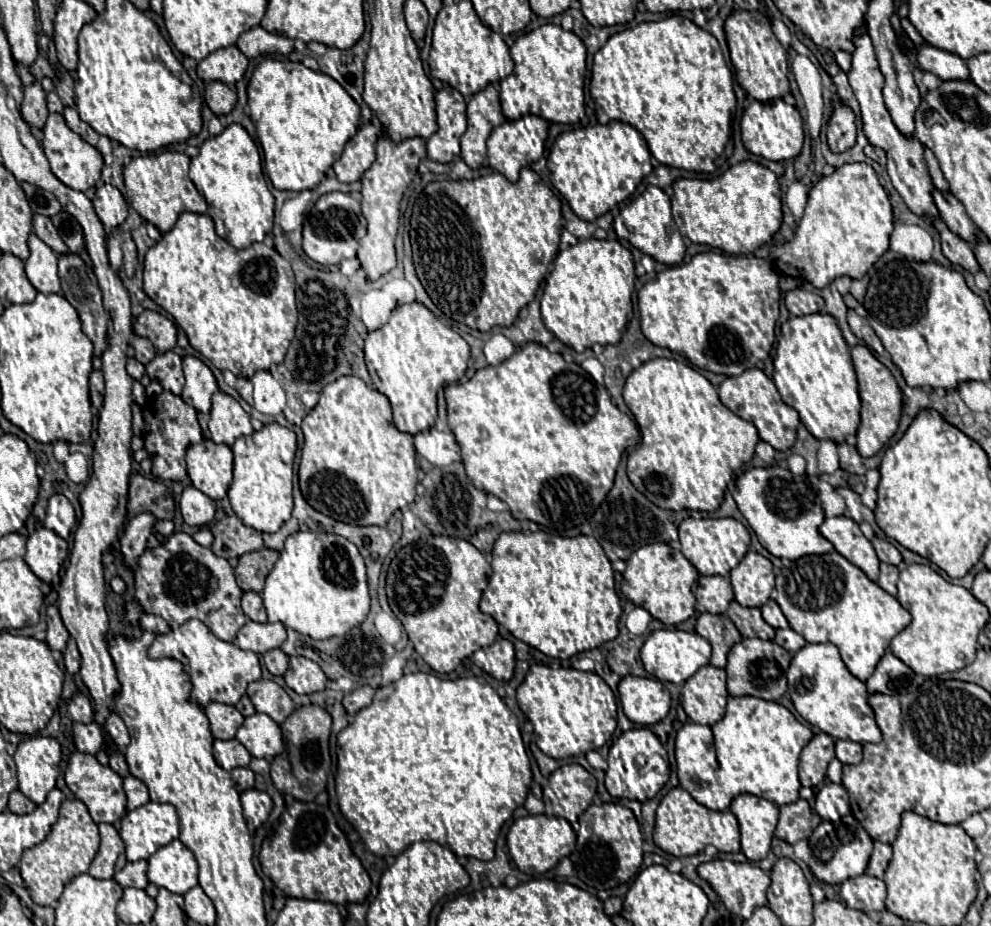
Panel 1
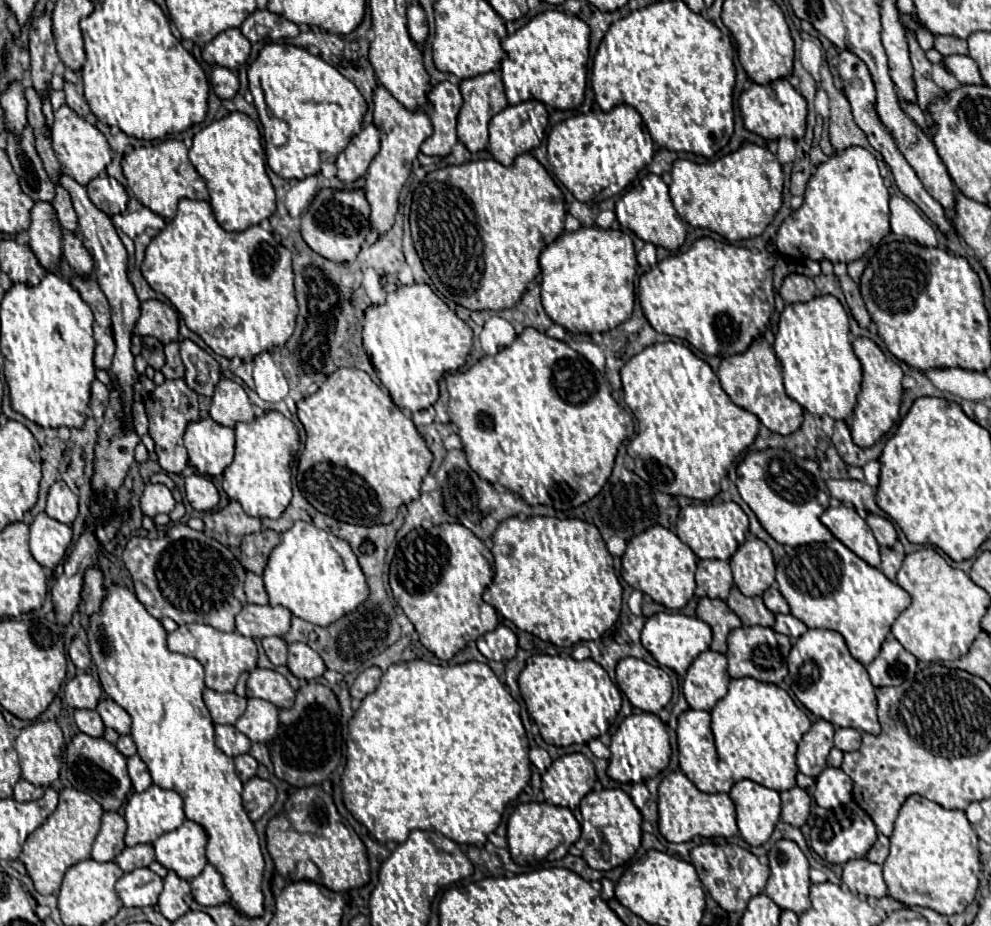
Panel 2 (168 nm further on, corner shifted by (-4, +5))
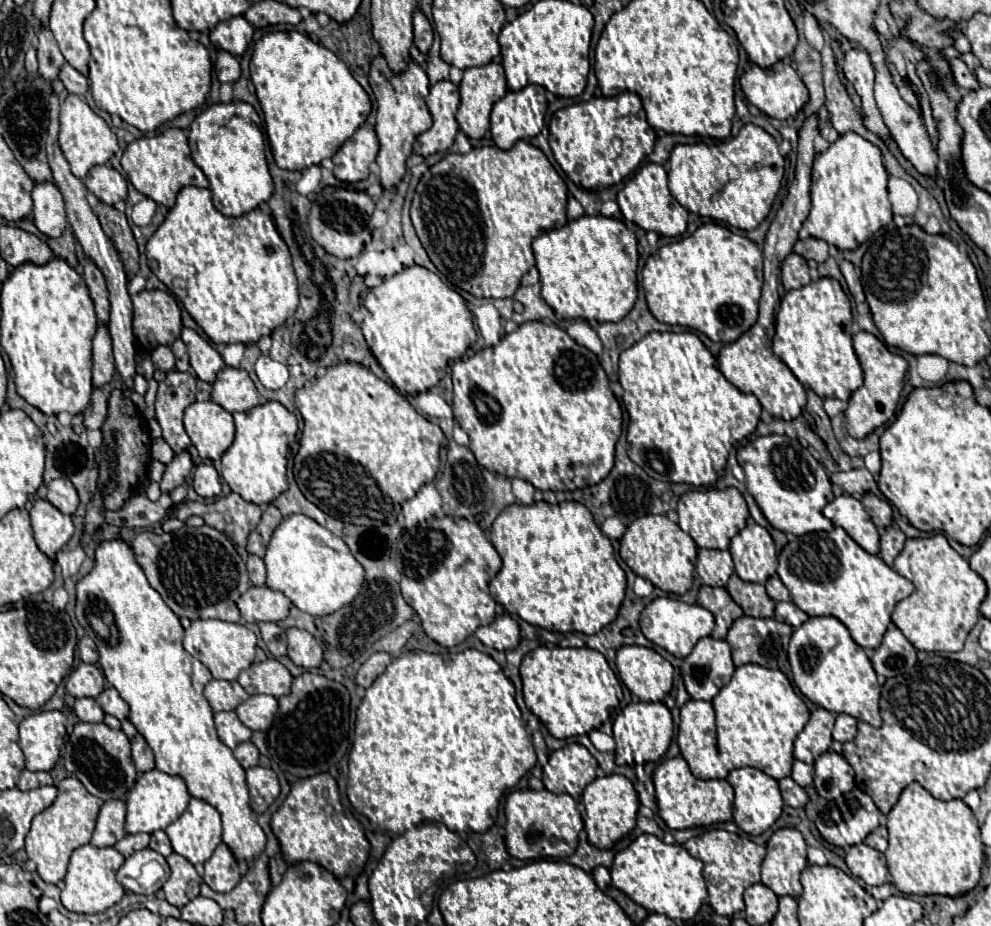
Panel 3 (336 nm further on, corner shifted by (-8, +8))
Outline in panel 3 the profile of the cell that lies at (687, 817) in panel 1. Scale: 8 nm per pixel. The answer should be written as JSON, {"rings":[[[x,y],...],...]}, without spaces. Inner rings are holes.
{"rings":[[[681,755],[665,759],[657,765],[653,771],[653,785],[659,815],[669,829],[707,827],[733,819],[733,787],[725,779],[697,779]]]}

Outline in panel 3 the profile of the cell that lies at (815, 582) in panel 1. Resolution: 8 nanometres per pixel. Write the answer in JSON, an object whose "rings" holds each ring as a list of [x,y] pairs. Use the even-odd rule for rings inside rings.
{"rings":[[[845,529],[787,535],[787,545],[779,553],[777,575],[791,593],[791,601],[807,615],[833,615],[865,649],[879,647],[897,601],[913,593],[913,583],[883,563],[879,555],[861,549]]]}

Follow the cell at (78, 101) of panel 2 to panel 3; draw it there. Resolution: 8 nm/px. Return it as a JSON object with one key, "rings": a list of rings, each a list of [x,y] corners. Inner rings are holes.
{"rings":[[[63,63],[63,67],[59,69],[59,79],[63,81],[65,89],[69,93],[75,93],[75,95],[85,95],[87,89],[89,89],[89,83],[87,83],[87,77],[83,77],[77,69],[73,69],[69,63]]]}

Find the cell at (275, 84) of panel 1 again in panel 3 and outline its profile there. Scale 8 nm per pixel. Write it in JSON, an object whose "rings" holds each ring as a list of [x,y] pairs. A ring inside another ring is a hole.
{"rings":[[[271,31],[255,43],[251,57],[251,81],[263,109],[271,153],[281,169],[303,171],[305,167],[319,165],[325,157],[333,157],[371,113],[371,99],[349,73],[347,65],[333,51],[321,47],[321,43],[311,41],[299,31]]]}

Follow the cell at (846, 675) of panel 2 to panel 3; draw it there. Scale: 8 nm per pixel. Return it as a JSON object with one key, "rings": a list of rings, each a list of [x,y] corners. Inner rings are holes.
{"rings":[[[809,617],[797,627],[789,641],[789,663],[795,685],[809,701],[827,711],[847,713],[867,721],[873,727],[881,725],[881,685],[877,683],[875,669],[871,667],[865,649],[851,639],[849,629],[837,617]]]}

